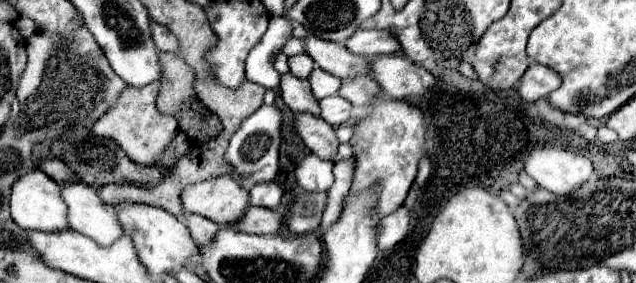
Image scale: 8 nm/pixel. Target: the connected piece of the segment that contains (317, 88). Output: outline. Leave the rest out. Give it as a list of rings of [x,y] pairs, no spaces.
[[[315,67],[311,77],[309,77],[309,83],[311,83],[311,89],[313,89],[313,95],[317,99],[323,99],[323,97],[329,97],[329,95],[337,95],[339,87],[341,87],[341,79]]]

